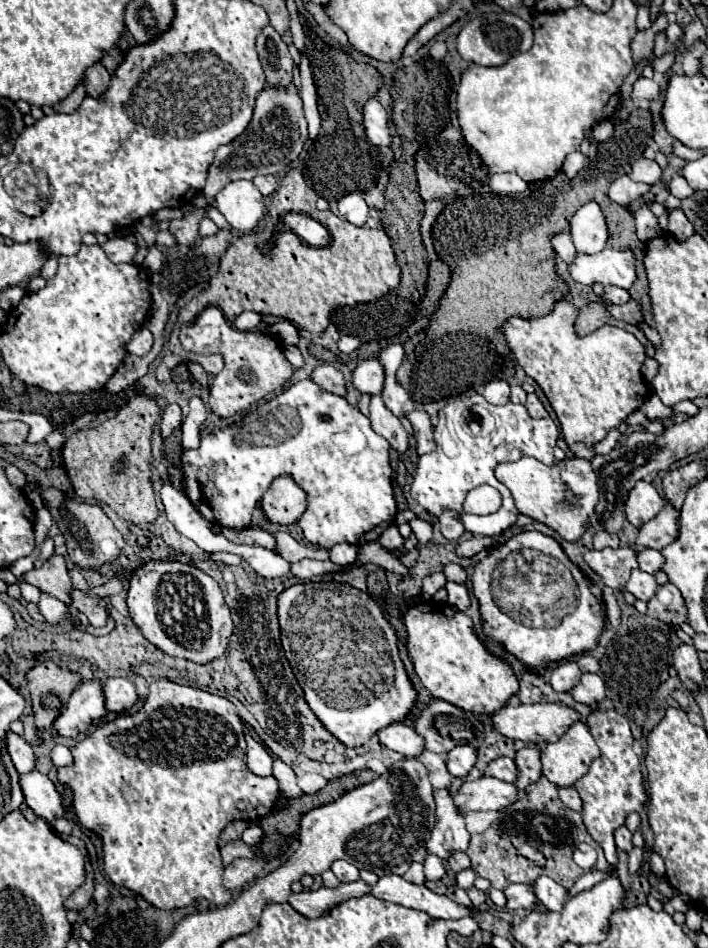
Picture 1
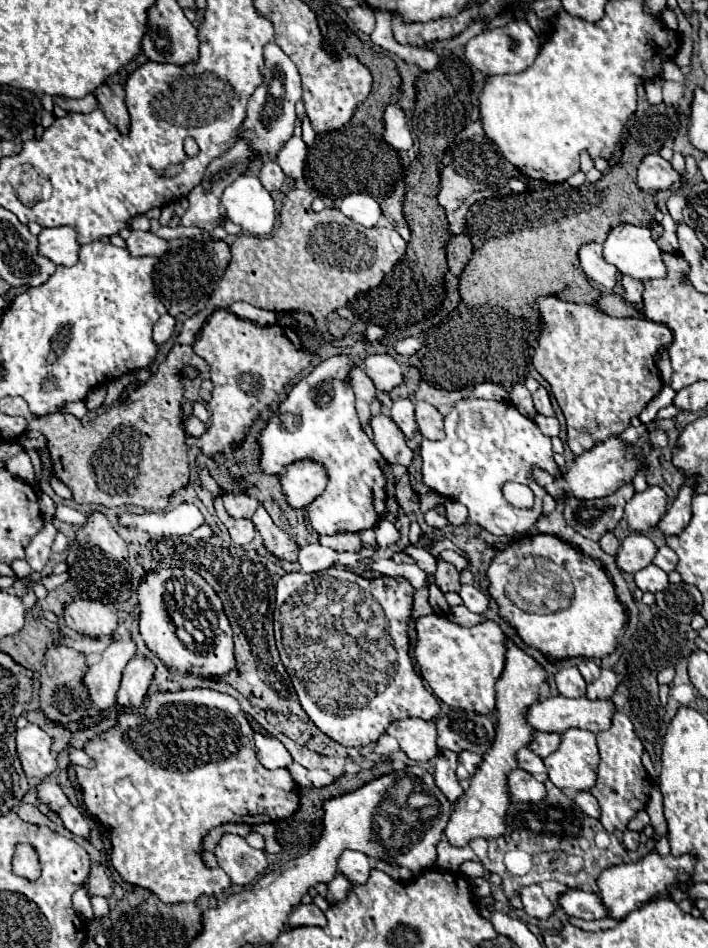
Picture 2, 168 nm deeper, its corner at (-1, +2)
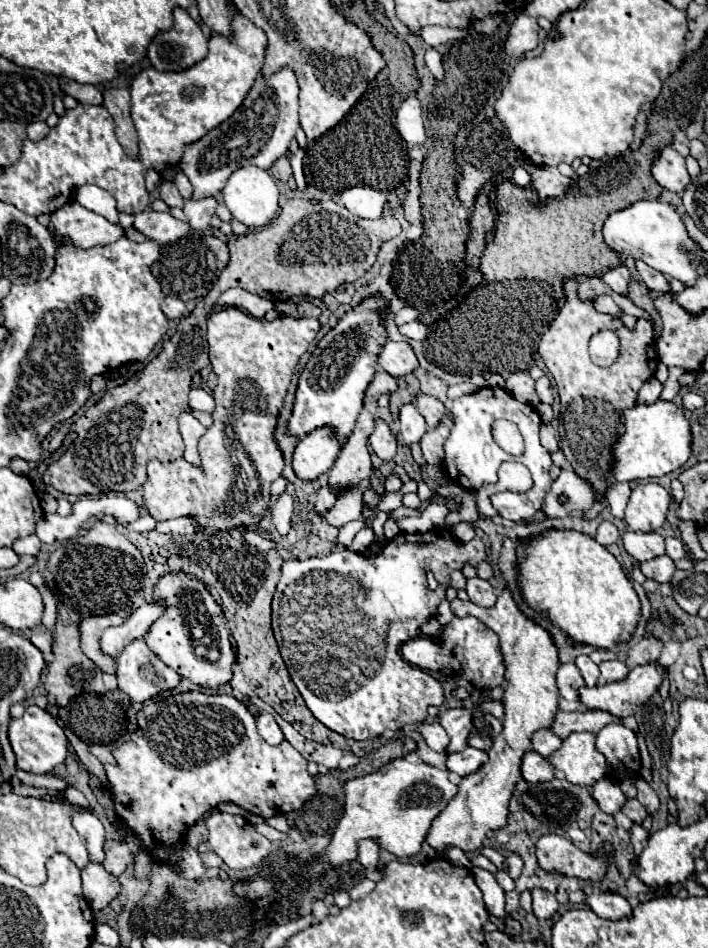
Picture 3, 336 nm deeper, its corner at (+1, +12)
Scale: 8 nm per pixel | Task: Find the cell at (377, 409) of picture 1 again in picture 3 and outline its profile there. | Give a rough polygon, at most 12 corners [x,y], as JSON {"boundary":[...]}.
{"boundary":[[376,421],[368,439],[372,451],[390,461],[396,437],[384,421]]}

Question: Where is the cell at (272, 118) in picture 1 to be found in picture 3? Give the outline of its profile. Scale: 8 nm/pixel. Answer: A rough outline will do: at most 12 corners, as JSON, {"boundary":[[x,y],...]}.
{"boundary":[[216,197],[186,201],[184,215],[192,229],[206,231]]}

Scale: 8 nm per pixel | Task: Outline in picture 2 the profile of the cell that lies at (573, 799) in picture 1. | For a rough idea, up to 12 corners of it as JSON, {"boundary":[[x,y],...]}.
{"boundary":[[578,791],[574,803],[582,813],[598,819],[598,801],[588,791]]}

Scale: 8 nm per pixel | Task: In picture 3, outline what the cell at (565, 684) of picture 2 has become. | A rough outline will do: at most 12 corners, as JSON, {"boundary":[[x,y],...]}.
{"boundary":[[574,663],[560,665],[556,673],[560,695],[578,701],[584,679]]}

